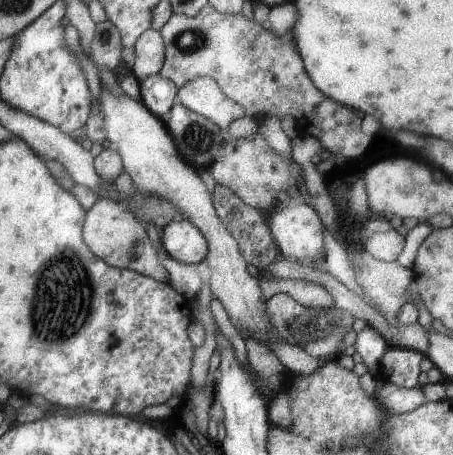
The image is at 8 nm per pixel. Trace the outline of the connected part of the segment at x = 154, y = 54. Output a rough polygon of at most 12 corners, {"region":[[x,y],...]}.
{"region":[[146,30],[136,43],[139,82],[158,74],[165,60],[162,34]]}

